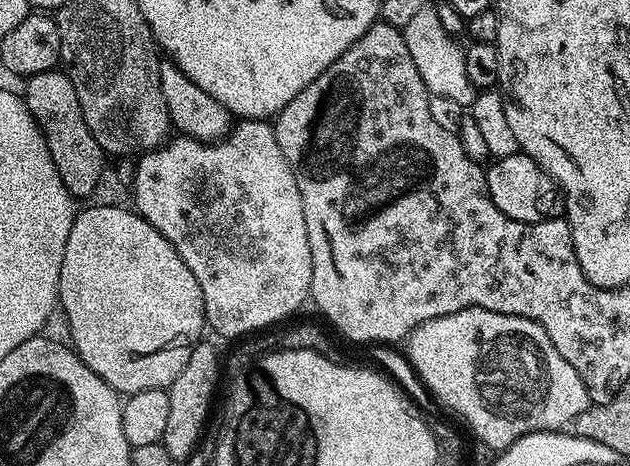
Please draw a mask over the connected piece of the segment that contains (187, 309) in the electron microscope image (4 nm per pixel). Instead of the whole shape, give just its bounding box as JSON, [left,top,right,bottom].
[58,206,206,397]

